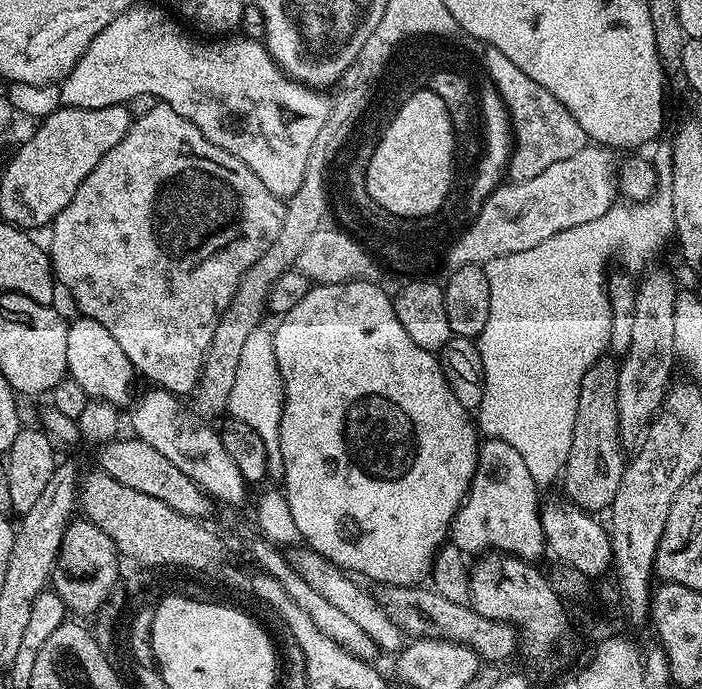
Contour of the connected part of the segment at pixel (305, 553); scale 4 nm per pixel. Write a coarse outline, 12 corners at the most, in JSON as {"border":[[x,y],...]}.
{"border":[[307,545],[289,566],[375,642],[396,654],[406,636],[343,569]]}

